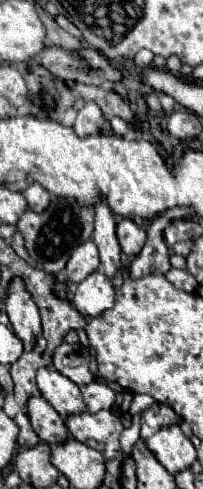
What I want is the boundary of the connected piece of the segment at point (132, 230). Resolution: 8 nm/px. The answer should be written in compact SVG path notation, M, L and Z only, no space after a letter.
M121 219L117 223L117 239L125 255L139 255L145 245L145 229L141 229L133 219Z

